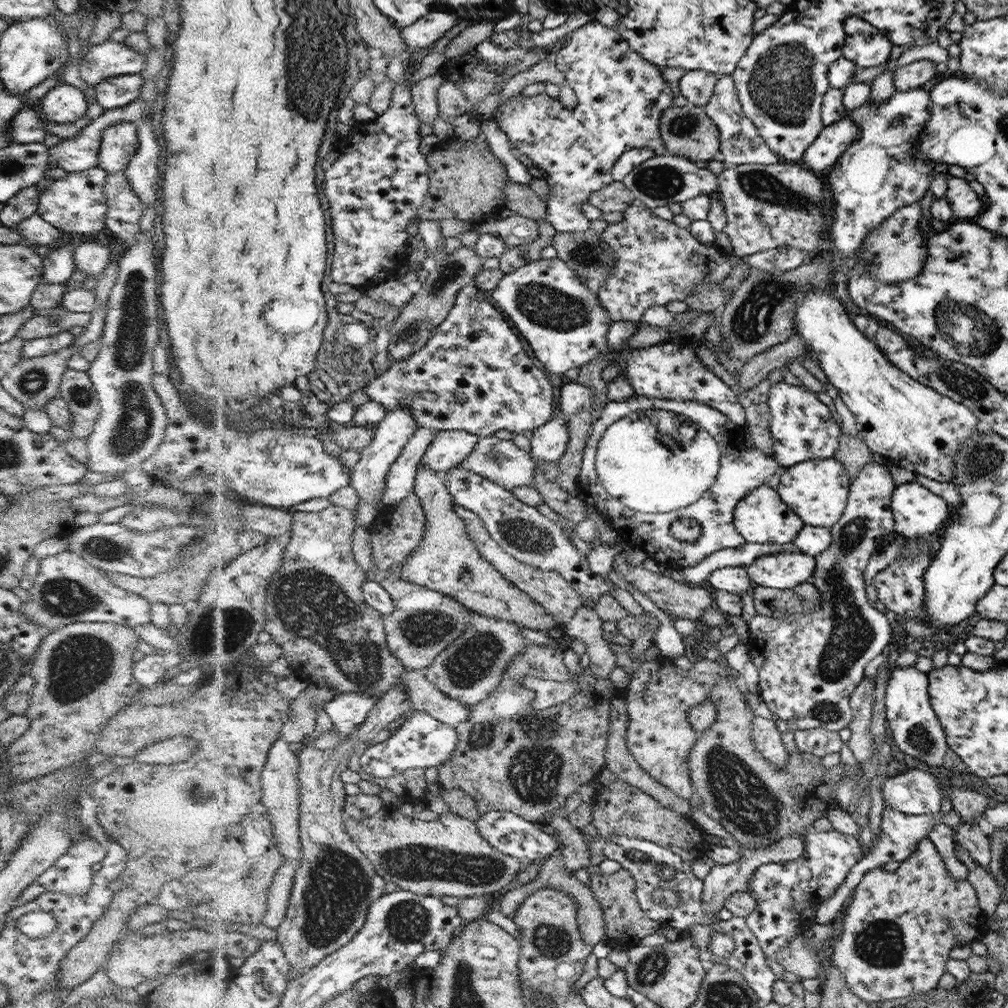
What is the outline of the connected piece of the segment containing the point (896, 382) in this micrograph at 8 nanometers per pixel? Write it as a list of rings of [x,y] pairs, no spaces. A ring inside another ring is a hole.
[[[826,292],[806,294],[806,299],[796,307],[794,332],[812,346],[812,350],[818,355],[819,367],[826,376],[826,382],[838,389],[839,396],[854,414],[858,434],[865,440],[872,454],[877,453],[890,460],[902,462],[902,468],[938,482],[951,482],[955,478],[954,461],[958,451],[967,438],[983,430],[978,416],[969,407],[940,394],[925,383],[918,382],[901,368],[894,366],[880,347],[864,331],[852,324],[846,308],[836,298],[830,298]]]

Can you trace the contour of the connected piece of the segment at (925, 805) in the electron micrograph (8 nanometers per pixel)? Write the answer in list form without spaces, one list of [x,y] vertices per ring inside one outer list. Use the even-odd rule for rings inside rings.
[[[909,768],[892,778],[887,778],[881,788],[886,805],[894,810],[907,815],[924,815],[928,812],[939,812],[942,804],[942,792],[940,792],[940,778],[932,776],[932,771],[922,771],[916,768]]]

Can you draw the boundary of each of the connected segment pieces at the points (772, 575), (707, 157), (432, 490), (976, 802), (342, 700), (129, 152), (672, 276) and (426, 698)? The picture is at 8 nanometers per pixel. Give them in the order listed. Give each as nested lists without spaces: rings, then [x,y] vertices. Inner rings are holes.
[[[797,549],[766,554],[746,569],[756,585],[786,590],[810,581],[816,568],[816,558]]]
[[[688,104],[666,109],[660,120],[660,131],[669,154],[685,156],[692,162],[709,162],[720,155],[721,131],[702,106]]]
[[[422,465],[417,476],[416,494],[425,506],[429,526],[427,536],[414,556],[403,566],[403,577],[411,583],[423,584],[432,590],[456,597],[470,611],[496,619],[516,622],[530,630],[560,628],[565,632],[566,623],[557,622],[544,607],[534,602],[523,590],[506,580],[478,552],[474,541],[466,532],[462,517],[455,509],[456,502],[447,477],[443,472]]]
[[[950,787],[950,800],[953,809],[961,815],[961,822],[977,824],[991,801],[990,794],[984,795],[972,790]]]
[[[339,692],[336,698],[328,701],[324,707],[332,719],[335,730],[347,739],[353,737],[366,724],[379,700],[370,694]]]
[[[119,122],[102,131],[98,167],[106,173],[126,171],[126,167],[137,153],[139,140],[133,122]]]
[[[637,202],[622,211],[623,218],[618,224],[608,224],[608,229],[597,234],[617,254],[617,262],[611,266],[609,277],[597,287],[601,306],[609,312],[612,321],[640,322],[646,310],[652,306],[666,306],[671,301],[685,301],[692,292],[704,285],[718,285],[732,272],[733,261],[716,244],[704,244],[689,229],[678,227],[673,220],[666,221],[653,215],[646,206]]]
[[[409,670],[402,682],[410,692],[410,701],[413,702],[415,711],[426,712],[437,720],[456,728],[468,720],[470,707],[466,707],[462,701],[456,701],[440,691],[438,686],[422,672]]]

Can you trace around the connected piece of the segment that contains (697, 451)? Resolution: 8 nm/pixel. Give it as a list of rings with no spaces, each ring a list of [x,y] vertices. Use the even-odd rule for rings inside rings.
[[[633,395],[629,399],[618,402],[609,401],[604,410],[594,422],[593,433],[587,440],[581,471],[579,472],[578,489],[579,499],[584,500],[586,505],[597,509],[600,514],[611,525],[611,528],[618,532],[622,539],[630,543],[630,546],[638,548],[656,562],[663,564],[666,569],[686,569],[696,566],[699,562],[705,560],[711,554],[727,548],[738,548],[744,546],[747,542],[733,523],[734,509],[747,493],[752,492],[759,486],[766,485],[768,478],[774,476],[777,471],[784,467],[777,461],[774,455],[764,454],[762,450],[756,450],[751,446],[748,440],[749,434],[746,432],[746,426],[738,425],[733,418],[718,412],[714,407],[696,400],[674,400],[668,398],[646,398],[645,396]],[[680,518],[697,520],[698,526],[702,526],[702,534],[694,543],[686,543],[676,540],[671,534],[671,524]]]

